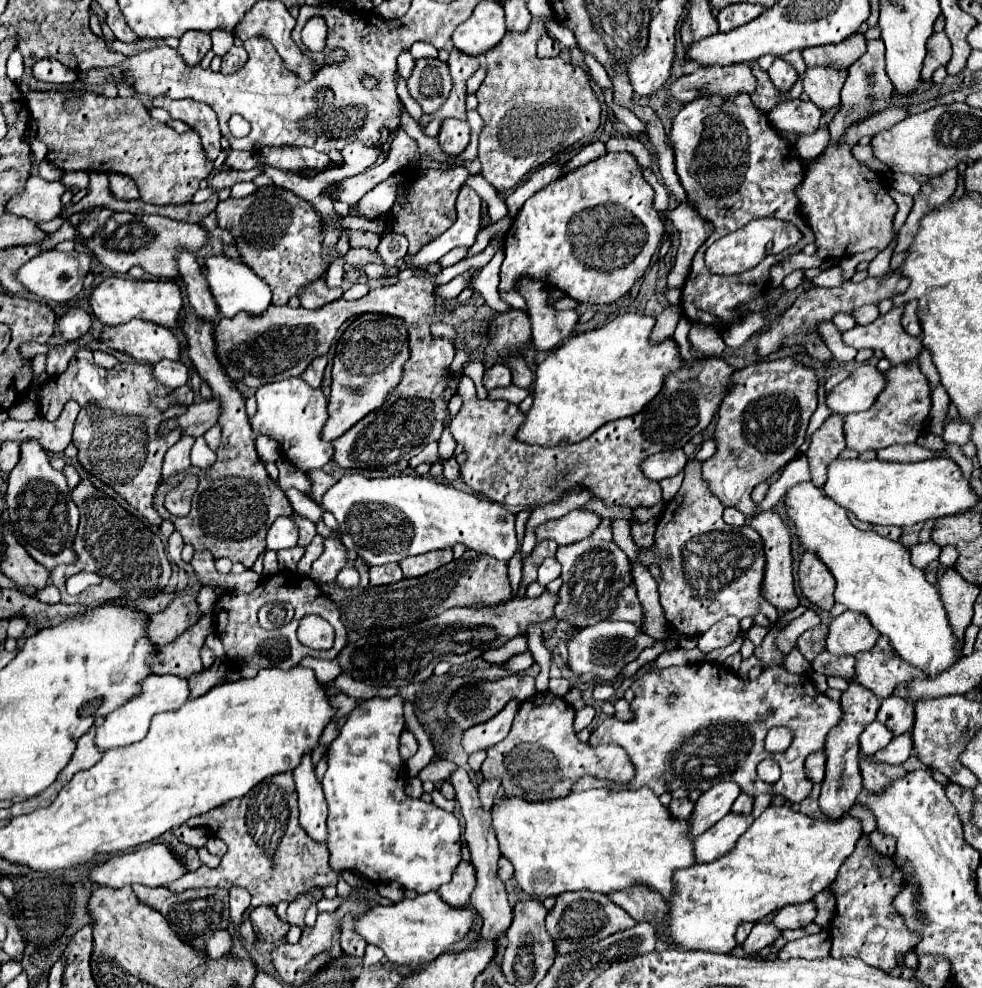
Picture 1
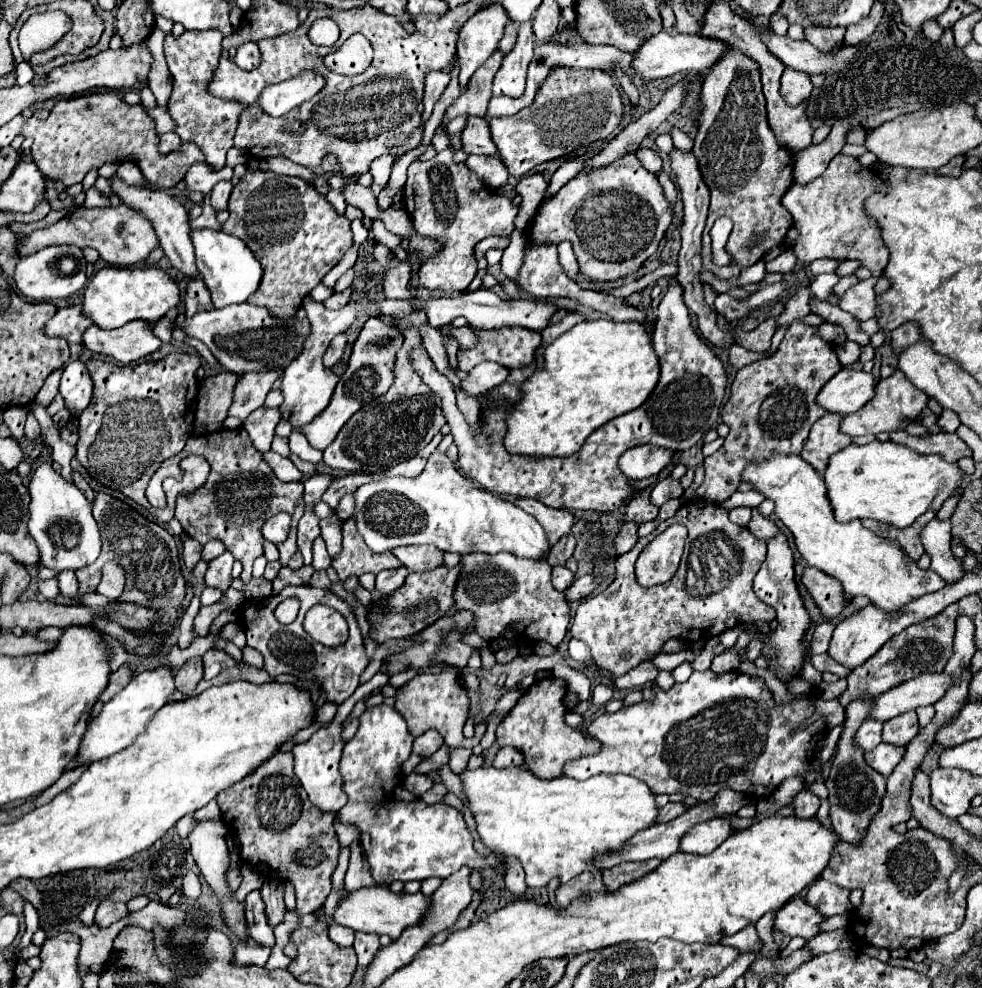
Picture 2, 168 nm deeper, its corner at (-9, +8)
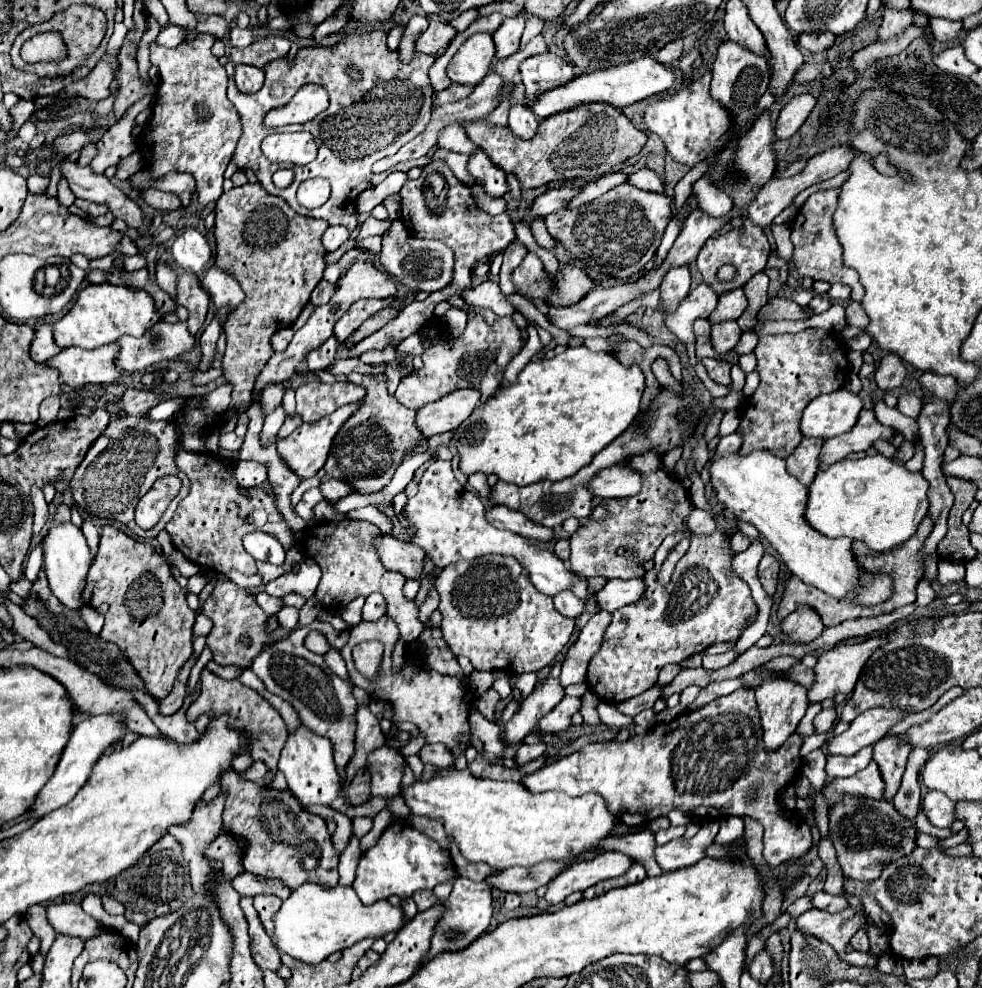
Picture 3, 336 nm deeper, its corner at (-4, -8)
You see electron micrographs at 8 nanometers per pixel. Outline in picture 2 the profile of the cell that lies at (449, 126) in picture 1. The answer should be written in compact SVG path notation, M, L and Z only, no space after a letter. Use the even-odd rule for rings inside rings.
M471 116L465 130L463 130L463 152L465 154L483 154L483 156L497 156L497 148L489 134L489 124L485 118Z

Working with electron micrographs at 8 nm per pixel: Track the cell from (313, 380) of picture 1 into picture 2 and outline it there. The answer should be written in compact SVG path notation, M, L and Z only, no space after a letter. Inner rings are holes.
M339 334L339 336L335 336L335 338L331 340L331 344L329 344L329 348L327 348L325 356L323 356L323 364L325 364L327 368L331 368L333 364L337 364L337 362L341 360L345 344L347 344L347 336L345 336L345 334Z

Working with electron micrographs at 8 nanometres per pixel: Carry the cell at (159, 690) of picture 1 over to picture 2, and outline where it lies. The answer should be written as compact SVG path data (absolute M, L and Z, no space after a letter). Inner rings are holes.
M155 668L149 672L141 672L135 676L113 700L103 704L97 716L91 716L87 722L87 730L83 734L83 740L79 744L79 752L75 756L75 766L91 764L99 758L107 758L123 748L127 748L135 736L145 732L145 726L153 718L153 714L167 704L167 698L175 692L175 680L169 668Z

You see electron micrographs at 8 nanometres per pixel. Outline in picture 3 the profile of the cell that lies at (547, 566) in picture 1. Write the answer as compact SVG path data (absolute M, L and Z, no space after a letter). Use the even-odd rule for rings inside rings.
M570 590L558 592L556 596L552 596L552 602L554 602L556 610L558 610L560 614L564 614L564 616L576 618L576 616L582 614L582 606L584 606L584 604L582 604L582 600L576 598Z

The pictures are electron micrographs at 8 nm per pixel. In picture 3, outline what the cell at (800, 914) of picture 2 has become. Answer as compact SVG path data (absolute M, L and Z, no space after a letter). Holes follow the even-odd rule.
M810 908L804 914L796 918L796 930L808 936L814 936L826 944L830 944L842 960L856 966L876 966L880 955L871 955L868 952L853 950L846 952L846 946L850 938L858 932L860 924L866 922L866 916L858 914L856 910L848 908L846 912L840 912L838 916Z

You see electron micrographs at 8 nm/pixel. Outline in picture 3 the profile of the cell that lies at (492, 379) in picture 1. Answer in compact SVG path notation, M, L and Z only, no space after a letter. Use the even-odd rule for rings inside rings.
M464 388L420 408L416 424L422 434L430 438L440 432L456 430L474 412L476 406L480 406L480 392L474 388Z

